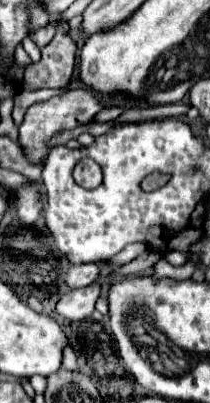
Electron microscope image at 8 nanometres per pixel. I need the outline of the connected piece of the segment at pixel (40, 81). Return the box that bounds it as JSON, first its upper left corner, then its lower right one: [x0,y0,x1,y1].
[22,31,76,91]

